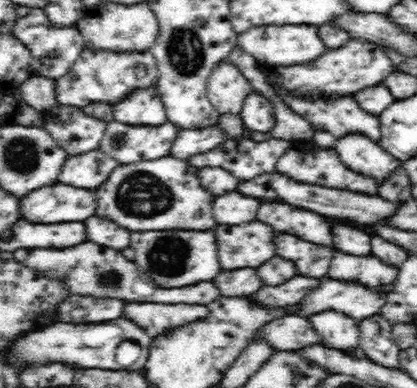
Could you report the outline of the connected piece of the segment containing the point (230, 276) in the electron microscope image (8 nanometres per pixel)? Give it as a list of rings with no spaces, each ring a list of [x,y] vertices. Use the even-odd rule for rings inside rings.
[[[252,268],[220,272],[212,282],[218,284],[218,288],[220,288],[218,293],[222,296],[248,297],[264,287],[264,283],[258,279]]]

